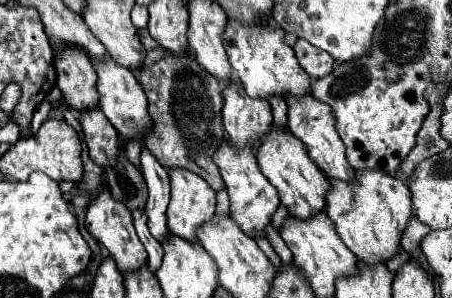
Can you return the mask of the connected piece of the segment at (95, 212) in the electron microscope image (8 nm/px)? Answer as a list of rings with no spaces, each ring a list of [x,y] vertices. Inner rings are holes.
[[[103,188],[101,194],[89,204],[87,208],[87,220],[85,220],[85,228],[87,232],[109,250],[109,256],[115,260],[119,272],[125,276],[129,272],[135,272],[137,268],[141,268],[147,262],[147,252],[143,248],[143,244],[139,242],[135,228],[133,228],[133,216],[131,212],[117,200],[111,198],[109,190]]]

